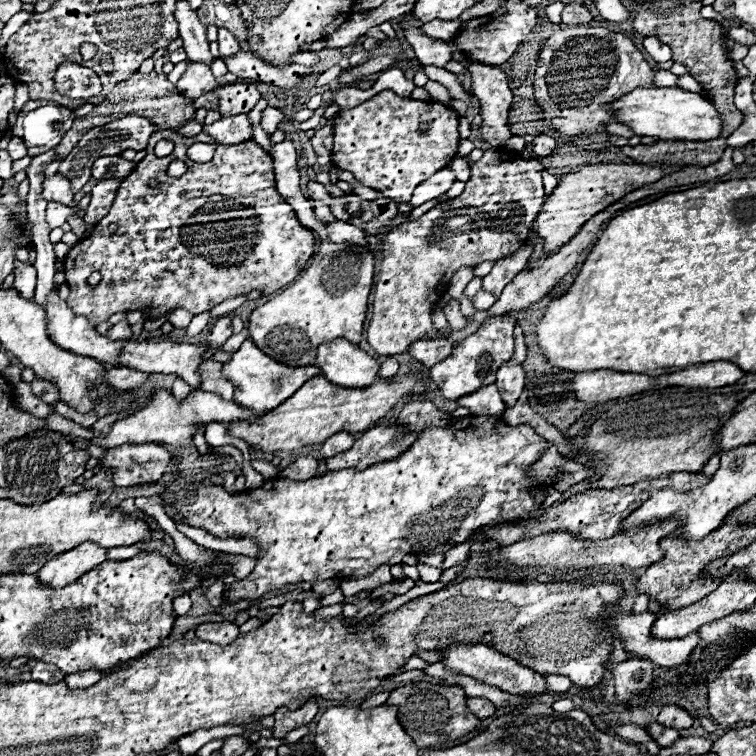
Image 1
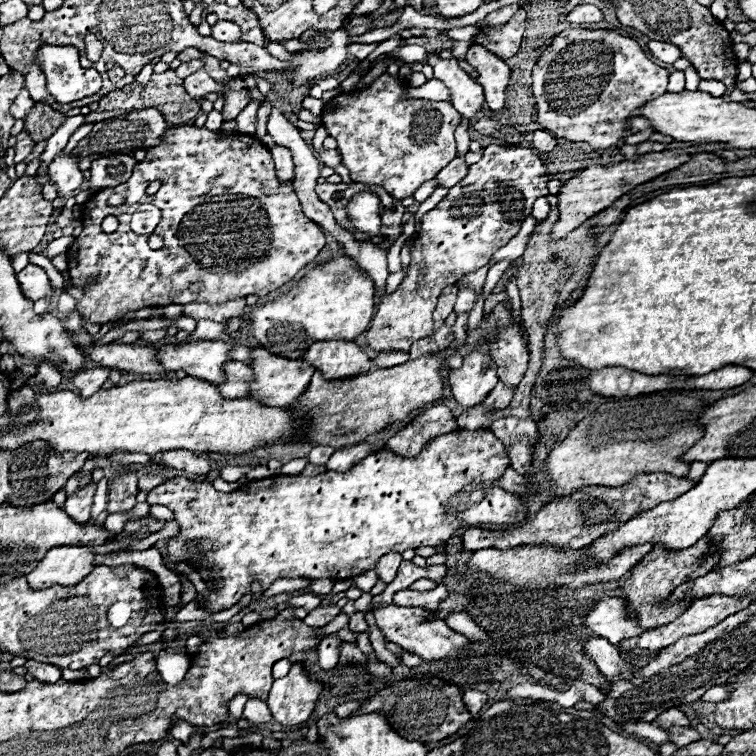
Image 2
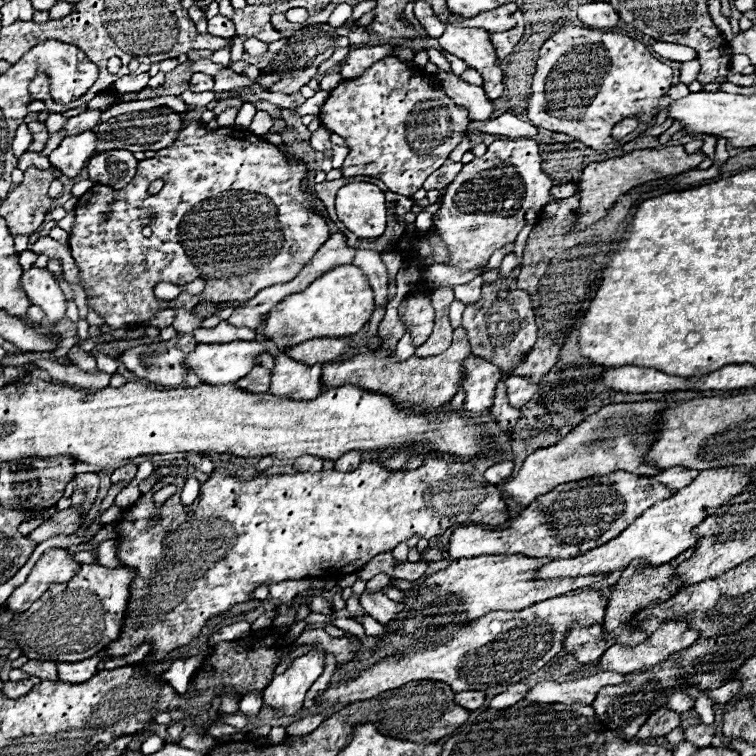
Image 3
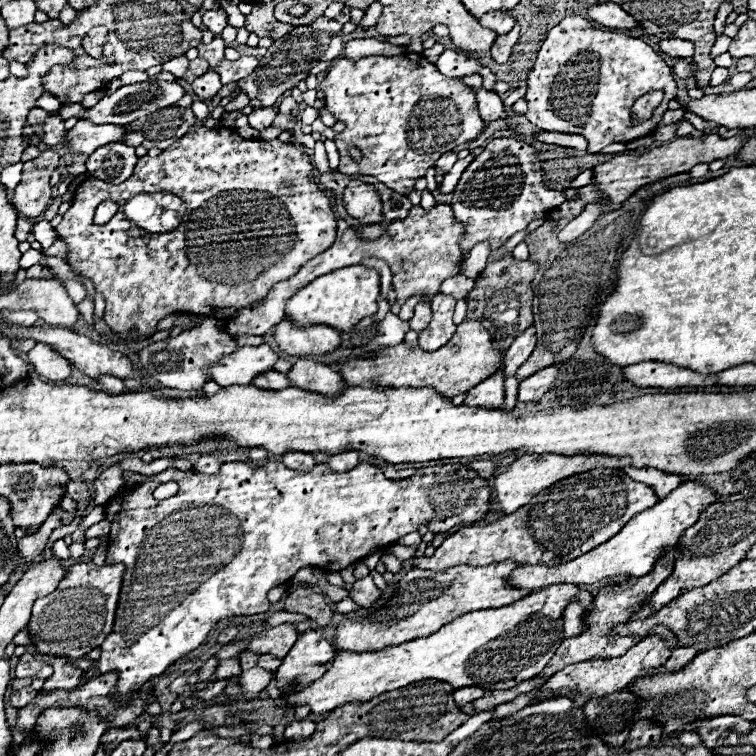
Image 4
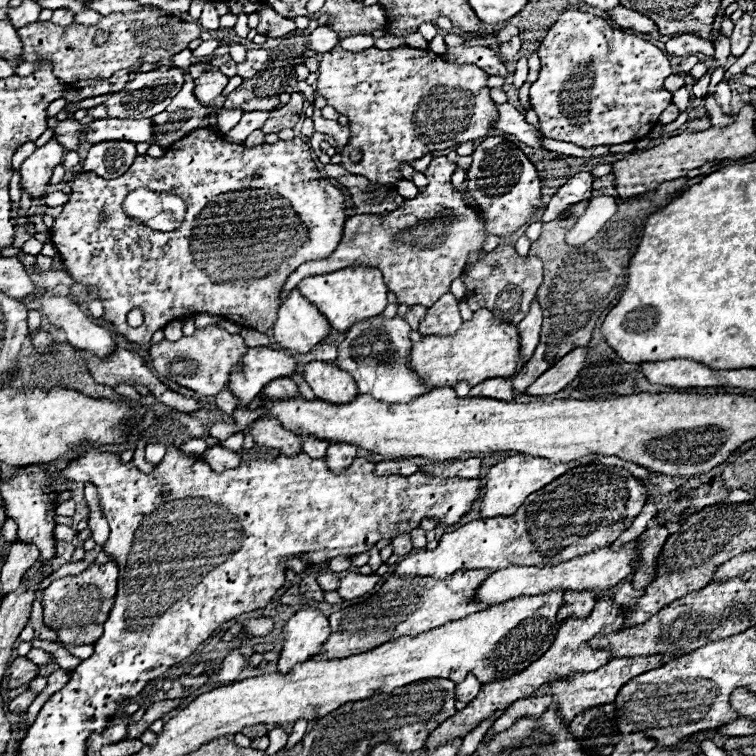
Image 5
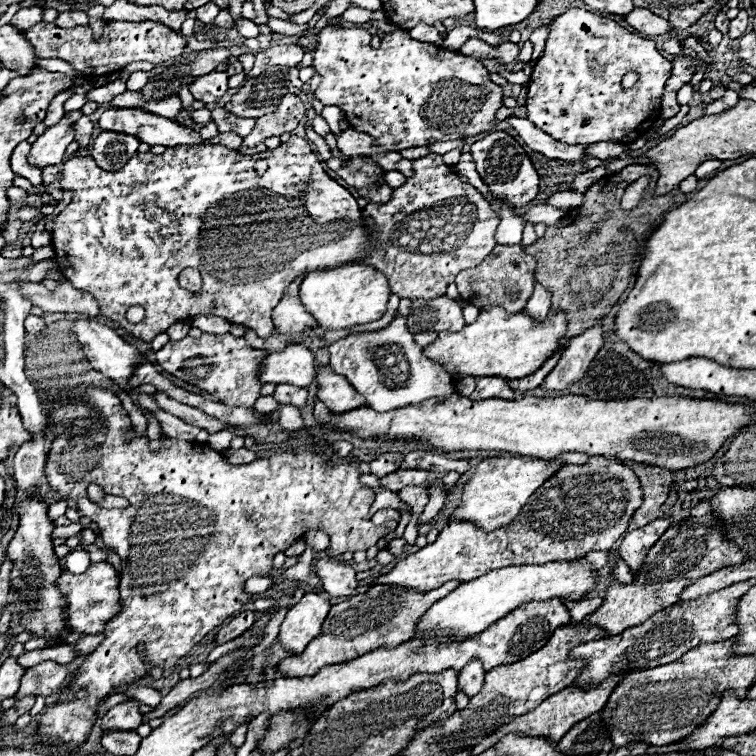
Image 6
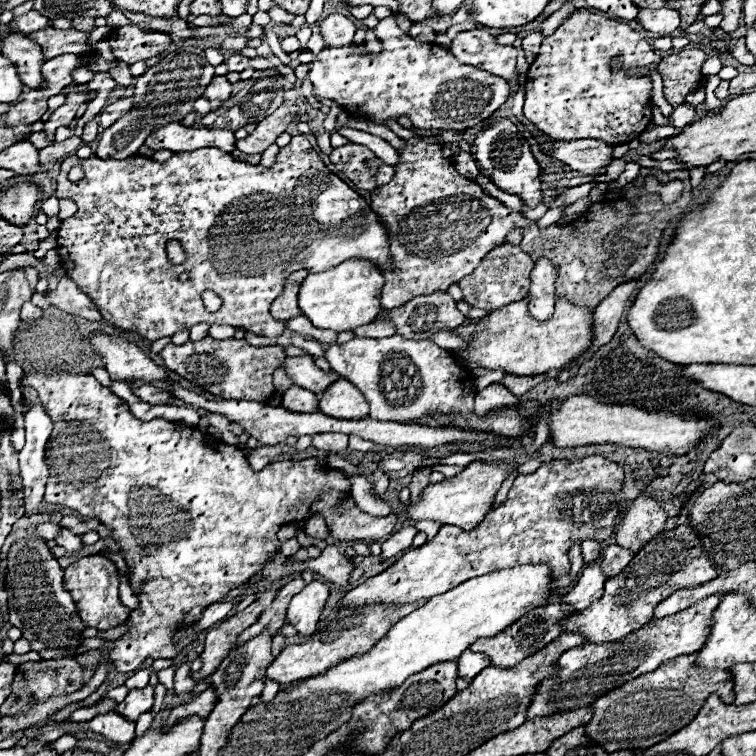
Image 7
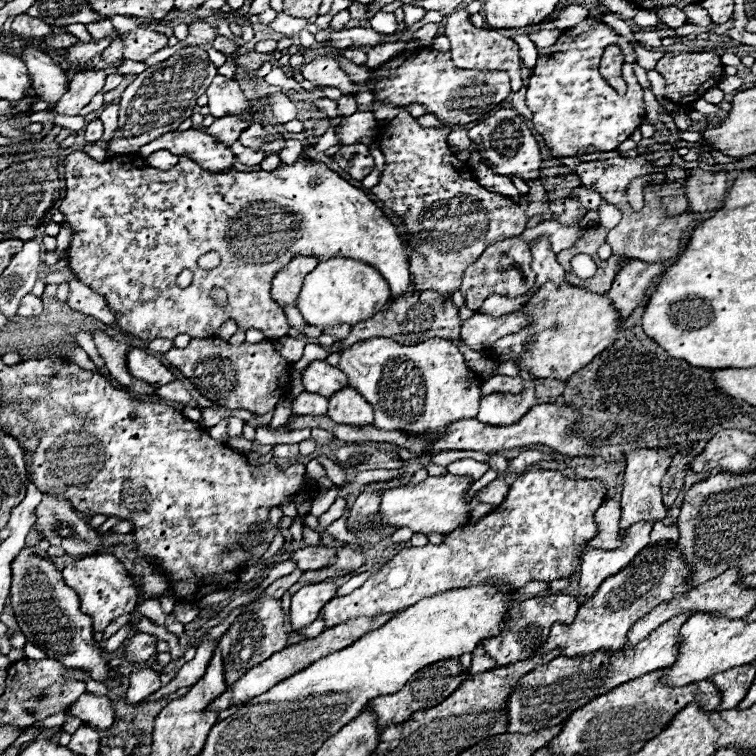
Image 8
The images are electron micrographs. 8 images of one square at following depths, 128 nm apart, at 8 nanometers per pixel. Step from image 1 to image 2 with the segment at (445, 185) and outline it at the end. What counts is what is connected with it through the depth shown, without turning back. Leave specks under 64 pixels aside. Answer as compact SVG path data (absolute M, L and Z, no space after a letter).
M428 180L428 182L424 182L424 184L414 192L414 200L416 200L416 202L424 202L436 188L438 188L438 180Z

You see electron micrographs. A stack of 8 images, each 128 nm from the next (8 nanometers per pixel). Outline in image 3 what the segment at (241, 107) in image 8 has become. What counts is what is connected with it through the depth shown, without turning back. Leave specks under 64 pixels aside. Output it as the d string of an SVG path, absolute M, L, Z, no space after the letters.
M202 72L192 74L192 78L190 78L190 90L192 92L210 92L212 88L214 88L214 78L212 76L202 74Z

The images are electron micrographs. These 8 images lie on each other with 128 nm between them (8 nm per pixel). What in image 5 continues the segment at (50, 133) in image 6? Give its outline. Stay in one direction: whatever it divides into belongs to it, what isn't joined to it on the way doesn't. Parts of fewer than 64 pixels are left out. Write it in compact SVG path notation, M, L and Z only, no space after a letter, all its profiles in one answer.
M56 138L48 140L44 146L36 148L36 152L24 160L20 166L20 186L32 196L46 196L46 186L50 184L52 170L62 164L64 148L56 142Z

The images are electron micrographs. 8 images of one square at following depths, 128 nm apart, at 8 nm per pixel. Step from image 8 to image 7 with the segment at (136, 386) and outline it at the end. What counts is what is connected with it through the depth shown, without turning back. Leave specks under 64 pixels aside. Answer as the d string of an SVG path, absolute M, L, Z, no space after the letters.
M144 384L144 386L136 388L134 394L136 394L142 402L148 402L148 404L168 404L168 406L176 406L176 404L174 404L174 396L170 396L168 392L160 390L160 388L154 388L154 386L150 386L150 384Z

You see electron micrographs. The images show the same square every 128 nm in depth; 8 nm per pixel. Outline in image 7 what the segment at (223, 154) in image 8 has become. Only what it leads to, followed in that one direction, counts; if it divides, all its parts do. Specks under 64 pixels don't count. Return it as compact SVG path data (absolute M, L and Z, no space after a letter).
M182 124L158 126L145 145L153 151L162 149L172 152L192 152L198 148L214 146L224 152L234 150L234 134L230 130L210 130L210 128L186 128Z

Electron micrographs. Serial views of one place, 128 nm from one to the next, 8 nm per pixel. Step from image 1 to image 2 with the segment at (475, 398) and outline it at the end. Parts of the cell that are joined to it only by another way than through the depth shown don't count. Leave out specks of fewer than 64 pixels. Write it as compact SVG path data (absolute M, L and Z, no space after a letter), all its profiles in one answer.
M498 382L498 386L494 386L494 390L490 390L490 394L482 400L482 404L486 408L492 408L492 410L502 410L510 404L512 396L514 396L514 388L504 386L502 382Z

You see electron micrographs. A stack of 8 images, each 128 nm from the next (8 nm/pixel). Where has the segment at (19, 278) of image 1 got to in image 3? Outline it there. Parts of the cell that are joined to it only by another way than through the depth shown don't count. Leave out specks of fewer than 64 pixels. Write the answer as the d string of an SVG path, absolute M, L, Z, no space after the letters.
M32 266L30 270L24 270L22 288L26 290L26 296L30 298L30 302L40 306L46 312L50 324L56 324L66 316L64 294L54 274L48 272L46 268Z

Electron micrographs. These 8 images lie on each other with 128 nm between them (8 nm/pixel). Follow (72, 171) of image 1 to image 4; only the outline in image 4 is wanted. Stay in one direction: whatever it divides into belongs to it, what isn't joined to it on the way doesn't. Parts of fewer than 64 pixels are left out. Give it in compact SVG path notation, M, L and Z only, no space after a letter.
M184 96L174 106L166 106L148 114L146 118L138 118L126 124L126 138L120 140L126 146L144 146L144 148L160 148L166 150L178 138L182 138L194 124L196 116L190 110L192 96Z

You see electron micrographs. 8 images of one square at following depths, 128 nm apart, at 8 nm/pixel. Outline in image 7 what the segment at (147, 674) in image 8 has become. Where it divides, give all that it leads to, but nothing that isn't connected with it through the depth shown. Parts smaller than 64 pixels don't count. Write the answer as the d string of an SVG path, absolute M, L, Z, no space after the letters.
M146 686L142 690L130 690L124 702L120 702L114 712L122 714L124 718L130 718L130 722L136 722L140 714L152 708L152 704L154 704L154 688Z

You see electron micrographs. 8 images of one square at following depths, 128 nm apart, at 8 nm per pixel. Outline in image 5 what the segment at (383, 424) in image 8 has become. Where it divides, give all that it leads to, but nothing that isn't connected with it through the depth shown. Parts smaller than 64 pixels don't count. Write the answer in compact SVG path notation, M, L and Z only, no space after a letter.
M372 316L368 320L364 318L362 332L356 322L348 330L346 340L338 346L336 366L354 376L360 394L370 394L382 402L410 402L412 398L422 396L430 390L420 382L420 378L408 366L408 354L412 344L410 332L412 328L400 316L394 318Z

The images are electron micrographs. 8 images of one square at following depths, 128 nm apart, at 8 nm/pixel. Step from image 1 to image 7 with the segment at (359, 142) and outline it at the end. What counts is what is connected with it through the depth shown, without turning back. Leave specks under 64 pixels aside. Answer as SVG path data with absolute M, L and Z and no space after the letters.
M330 14L320 20L318 26L326 48L310 64L308 78L318 98L324 96L346 104L342 108L358 108L358 112L348 112L352 118L366 118L388 126L390 120L408 116L412 128L418 130L464 132L490 118L510 94L510 86L504 78L458 62L448 48L416 42L400 30L394 16L380 20L374 28L376 38L382 42L380 54L370 54L364 44L352 46L356 24L342 14Z

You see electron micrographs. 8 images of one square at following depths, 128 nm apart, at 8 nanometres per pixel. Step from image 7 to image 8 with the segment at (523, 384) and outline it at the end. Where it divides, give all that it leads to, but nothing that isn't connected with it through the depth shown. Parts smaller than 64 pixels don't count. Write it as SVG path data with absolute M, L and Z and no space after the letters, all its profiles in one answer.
M492 376L488 382L482 384L482 394L492 392L510 392L520 394L522 392L522 378L520 376Z

